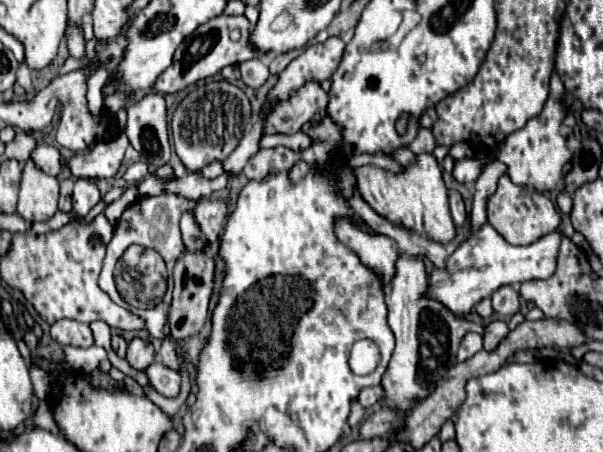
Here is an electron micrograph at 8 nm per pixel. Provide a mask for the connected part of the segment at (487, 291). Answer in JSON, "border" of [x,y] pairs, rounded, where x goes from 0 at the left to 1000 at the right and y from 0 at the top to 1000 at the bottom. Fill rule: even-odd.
{"border":[[[804,496],[745,566],[741,602],[718,593],[705,655],[738,673],[745,690],[768,704],[788,681],[788,673],[814,655],[831,633],[854,633],[874,619],[904,619],[917,611],[927,535],[930,518],[917,513],[910,527],[897,527],[877,544],[851,544],[831,518],[824,518],[818,500]]]}

